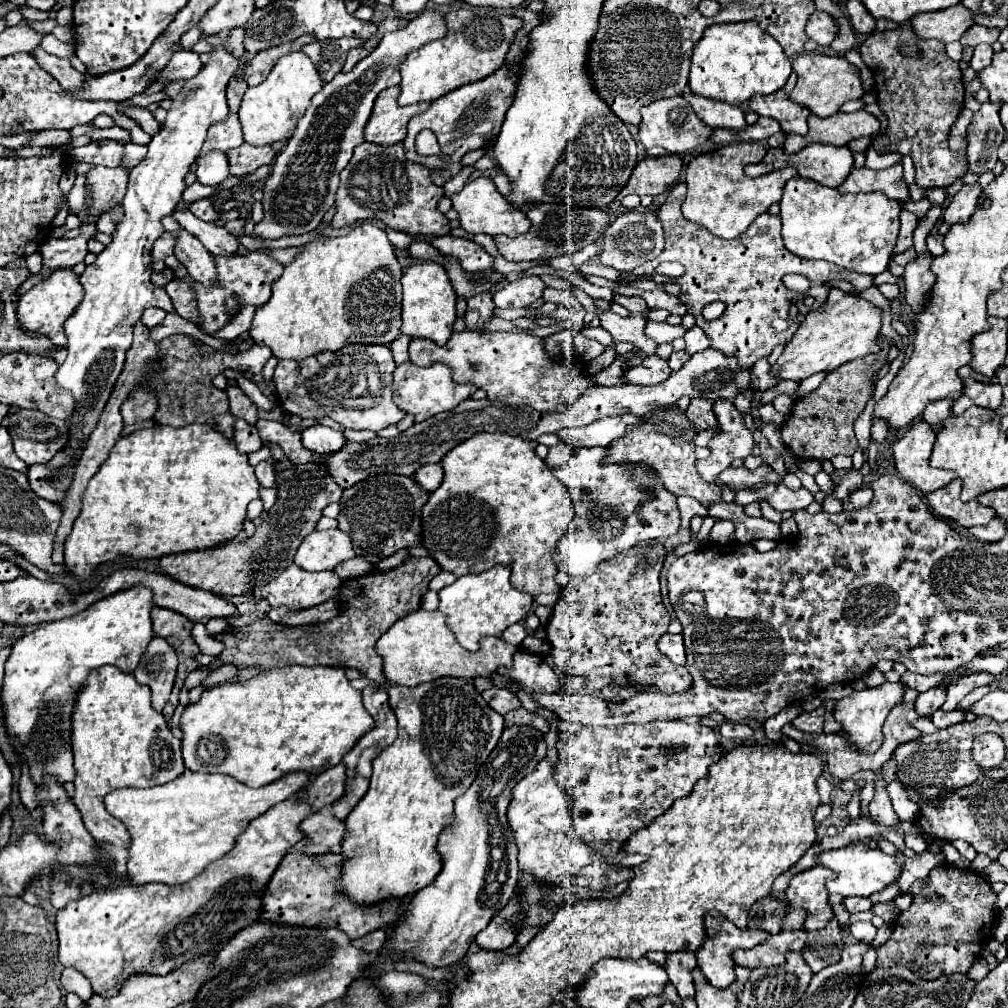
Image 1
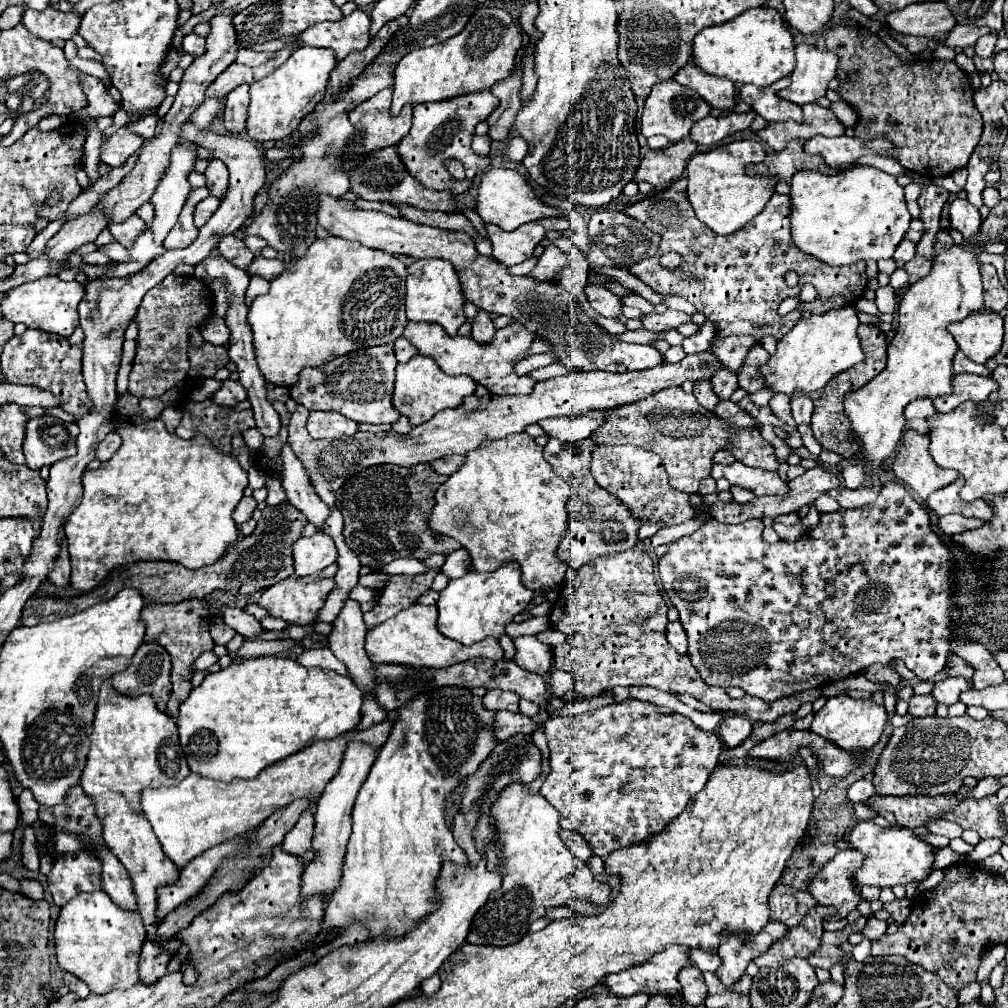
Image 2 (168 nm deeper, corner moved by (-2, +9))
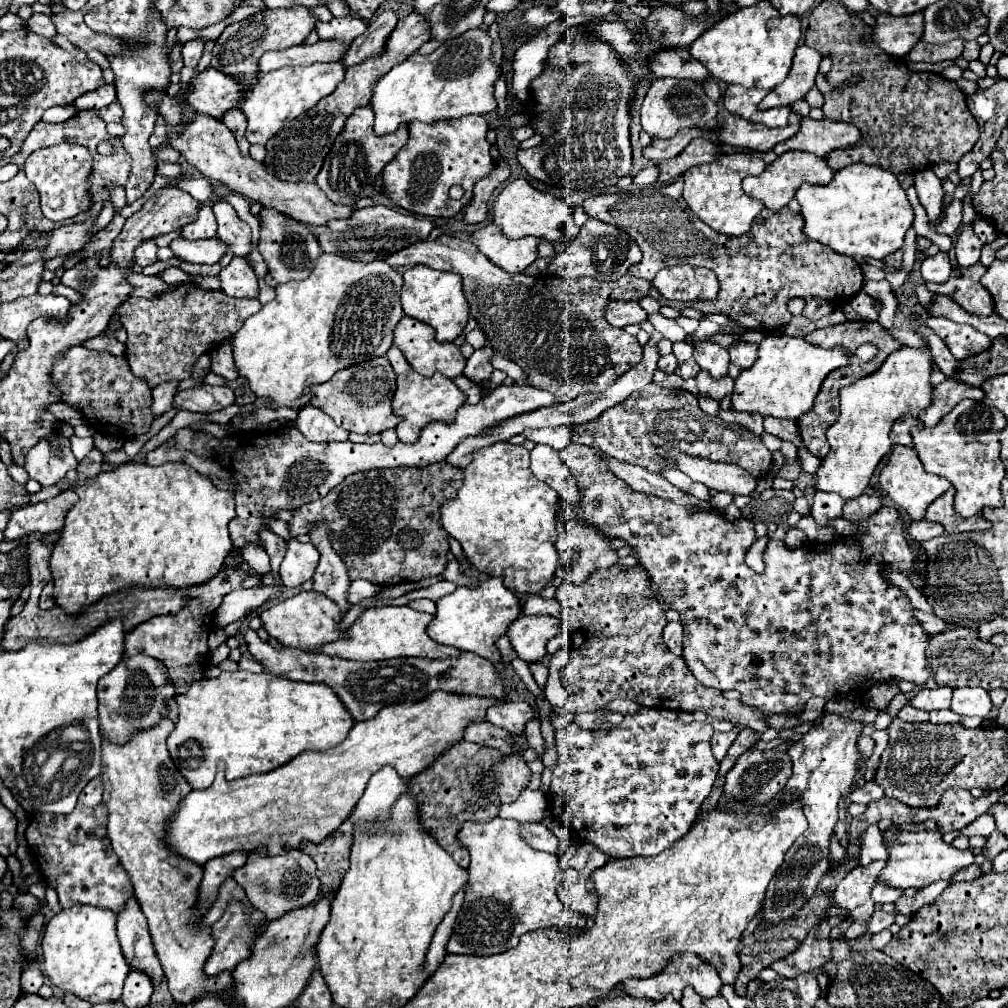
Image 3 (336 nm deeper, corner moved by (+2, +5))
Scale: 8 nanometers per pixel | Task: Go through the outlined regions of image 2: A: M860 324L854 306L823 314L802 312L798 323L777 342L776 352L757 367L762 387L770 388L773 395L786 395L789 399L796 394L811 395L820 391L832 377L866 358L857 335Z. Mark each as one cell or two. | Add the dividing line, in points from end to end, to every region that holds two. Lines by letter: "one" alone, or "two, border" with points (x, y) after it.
A: one

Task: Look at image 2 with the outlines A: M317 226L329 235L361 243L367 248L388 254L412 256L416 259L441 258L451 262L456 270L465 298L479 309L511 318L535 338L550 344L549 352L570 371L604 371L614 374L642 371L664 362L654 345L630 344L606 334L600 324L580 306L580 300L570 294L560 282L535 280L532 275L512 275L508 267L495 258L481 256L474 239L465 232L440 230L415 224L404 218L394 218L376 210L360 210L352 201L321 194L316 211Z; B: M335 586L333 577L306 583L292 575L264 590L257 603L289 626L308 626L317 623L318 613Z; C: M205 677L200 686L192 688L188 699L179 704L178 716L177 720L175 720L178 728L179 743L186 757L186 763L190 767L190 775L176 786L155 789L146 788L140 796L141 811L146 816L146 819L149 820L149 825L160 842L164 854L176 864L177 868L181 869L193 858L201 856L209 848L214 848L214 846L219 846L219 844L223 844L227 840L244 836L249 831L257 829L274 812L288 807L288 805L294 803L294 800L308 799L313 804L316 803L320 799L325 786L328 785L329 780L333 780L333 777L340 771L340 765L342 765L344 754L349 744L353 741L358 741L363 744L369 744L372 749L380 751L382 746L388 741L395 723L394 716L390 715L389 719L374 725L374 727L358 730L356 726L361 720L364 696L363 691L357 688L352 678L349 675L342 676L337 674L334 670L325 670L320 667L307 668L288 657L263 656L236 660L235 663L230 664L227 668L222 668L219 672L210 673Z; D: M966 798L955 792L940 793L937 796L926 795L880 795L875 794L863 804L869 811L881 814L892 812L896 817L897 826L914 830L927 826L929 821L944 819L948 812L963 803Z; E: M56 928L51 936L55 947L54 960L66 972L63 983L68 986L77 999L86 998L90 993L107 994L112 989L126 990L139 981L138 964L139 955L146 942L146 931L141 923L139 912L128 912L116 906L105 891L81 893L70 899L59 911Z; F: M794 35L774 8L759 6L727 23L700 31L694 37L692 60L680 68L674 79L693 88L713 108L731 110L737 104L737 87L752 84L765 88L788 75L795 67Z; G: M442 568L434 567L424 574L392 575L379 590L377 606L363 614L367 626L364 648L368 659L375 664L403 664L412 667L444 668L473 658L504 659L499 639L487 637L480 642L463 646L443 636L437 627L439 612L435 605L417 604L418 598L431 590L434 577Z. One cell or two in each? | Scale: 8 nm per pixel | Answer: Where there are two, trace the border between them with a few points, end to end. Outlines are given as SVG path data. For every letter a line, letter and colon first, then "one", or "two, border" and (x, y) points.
A: one
B: one
C: two, border (357, 729), (332, 739), (314, 741), (247, 779), (235, 778), (224, 782), (191, 772)
D: one
E: two, border (66, 973), (71, 973), (81, 979), (91, 992)
F: two, border (691, 60), (708, 73), (729, 79), (736, 87)
G: two, border (416, 603), (413, 602), (368, 630)

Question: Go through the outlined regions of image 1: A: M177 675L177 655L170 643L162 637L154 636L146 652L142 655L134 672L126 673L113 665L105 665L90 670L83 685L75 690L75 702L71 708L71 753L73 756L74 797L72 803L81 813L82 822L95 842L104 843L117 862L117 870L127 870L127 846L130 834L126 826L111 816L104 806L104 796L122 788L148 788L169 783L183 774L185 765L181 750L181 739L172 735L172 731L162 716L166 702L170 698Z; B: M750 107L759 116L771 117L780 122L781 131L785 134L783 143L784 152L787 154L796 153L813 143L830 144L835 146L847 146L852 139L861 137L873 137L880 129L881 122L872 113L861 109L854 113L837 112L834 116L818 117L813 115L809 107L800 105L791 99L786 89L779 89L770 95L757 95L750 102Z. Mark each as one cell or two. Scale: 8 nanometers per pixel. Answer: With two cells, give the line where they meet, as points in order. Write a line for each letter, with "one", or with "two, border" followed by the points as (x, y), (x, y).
A: two, border (133, 672), (133, 676), (149, 688), (151, 705), (161, 712)
B: two, border (812, 113), (807, 119), (808, 130), (806, 134), (785, 134)

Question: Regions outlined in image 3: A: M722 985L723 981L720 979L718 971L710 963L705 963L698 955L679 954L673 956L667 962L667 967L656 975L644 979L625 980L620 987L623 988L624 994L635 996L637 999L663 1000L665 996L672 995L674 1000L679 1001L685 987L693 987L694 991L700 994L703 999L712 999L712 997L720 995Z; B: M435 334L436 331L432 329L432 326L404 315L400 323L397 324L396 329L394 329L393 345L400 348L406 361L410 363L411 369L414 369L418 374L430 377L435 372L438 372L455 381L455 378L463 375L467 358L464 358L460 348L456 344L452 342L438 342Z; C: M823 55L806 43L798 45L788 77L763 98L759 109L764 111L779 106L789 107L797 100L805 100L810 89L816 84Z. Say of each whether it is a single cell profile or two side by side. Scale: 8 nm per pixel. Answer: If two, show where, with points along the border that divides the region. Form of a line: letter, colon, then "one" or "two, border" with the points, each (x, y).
A: one
B: one
C: one

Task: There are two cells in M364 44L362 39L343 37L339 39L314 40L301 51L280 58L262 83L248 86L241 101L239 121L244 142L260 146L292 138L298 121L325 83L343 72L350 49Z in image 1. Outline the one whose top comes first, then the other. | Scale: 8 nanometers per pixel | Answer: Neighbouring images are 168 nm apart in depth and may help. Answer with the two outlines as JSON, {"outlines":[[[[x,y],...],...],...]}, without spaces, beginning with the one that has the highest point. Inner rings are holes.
{"outlines":[[[[355,37],[321,39],[302,47],[302,51],[313,61],[315,69],[325,84],[338,76],[338,73],[343,72],[350,49],[362,44],[364,41]]],[[[302,50],[280,58],[262,83],[248,86],[244,92],[237,112],[244,142],[260,146],[292,138],[294,129],[309,107],[312,97],[319,93],[323,85],[325,84],[313,61]]]]}

